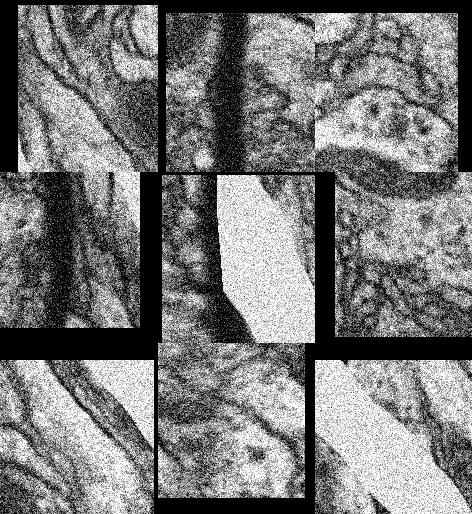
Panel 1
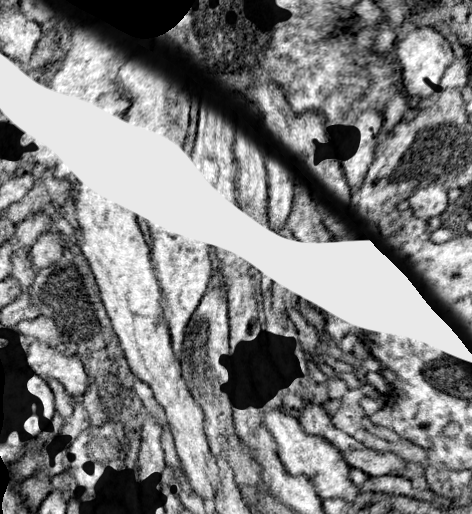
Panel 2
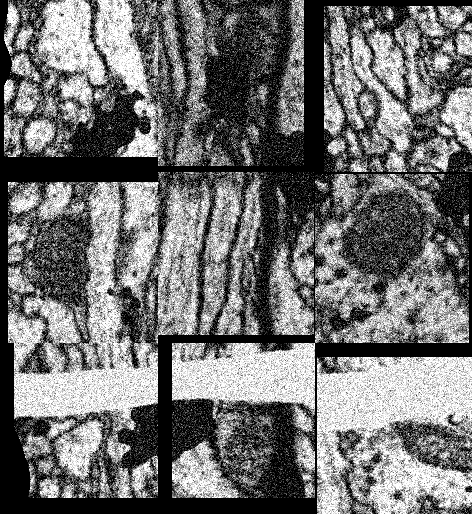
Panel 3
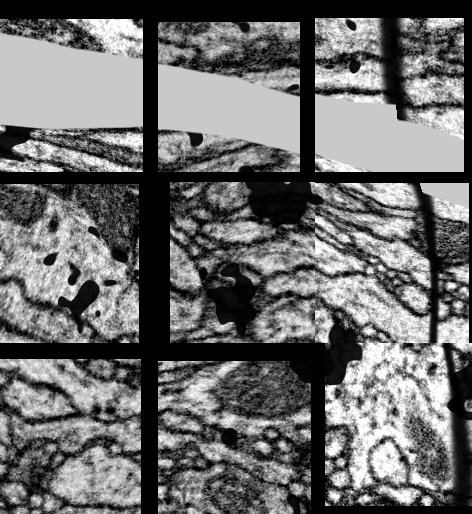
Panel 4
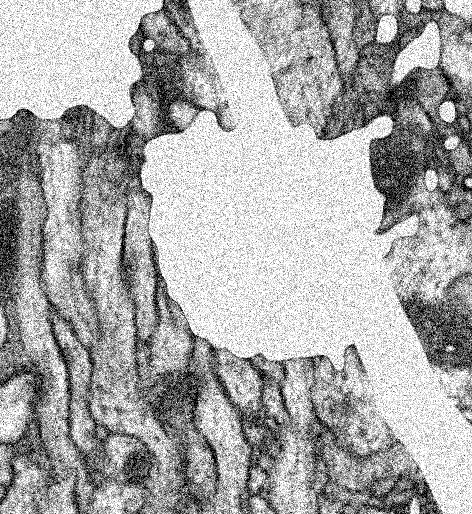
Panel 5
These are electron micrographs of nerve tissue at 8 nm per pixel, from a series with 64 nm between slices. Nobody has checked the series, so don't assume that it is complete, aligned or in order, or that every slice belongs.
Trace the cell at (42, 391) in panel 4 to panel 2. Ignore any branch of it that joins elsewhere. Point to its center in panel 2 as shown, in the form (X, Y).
(428, 56)

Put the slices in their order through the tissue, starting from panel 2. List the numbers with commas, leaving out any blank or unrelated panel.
2, 1, 5, 3, 4

